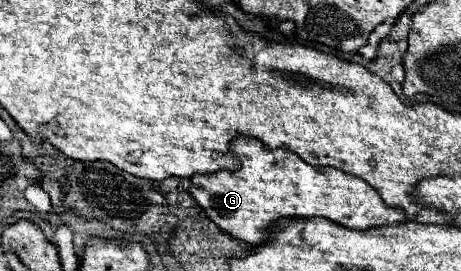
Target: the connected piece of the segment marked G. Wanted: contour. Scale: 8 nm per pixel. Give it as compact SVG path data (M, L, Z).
M243 134L235 136L229 148L239 162L237 170L193 176L189 190L211 222L247 244L263 242L269 222L289 216L323 216L353 230L369 230L405 220L401 208L387 206L365 180L351 174L335 168L309 166L285 148L269 150L261 140Z

